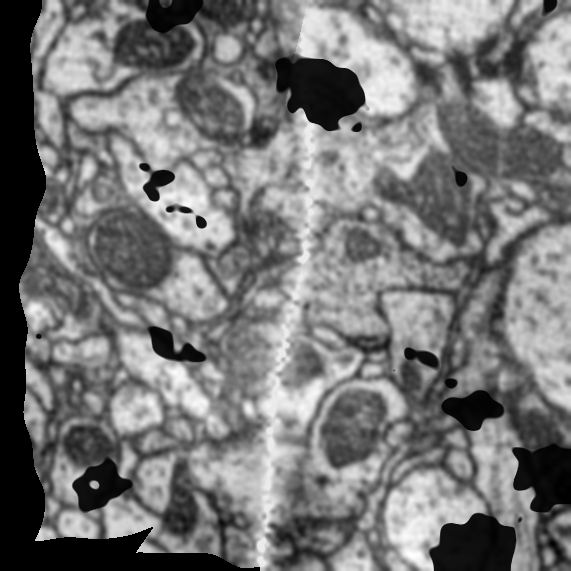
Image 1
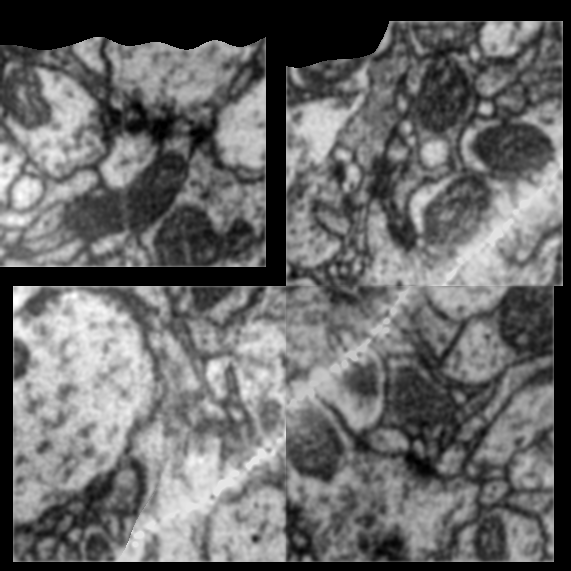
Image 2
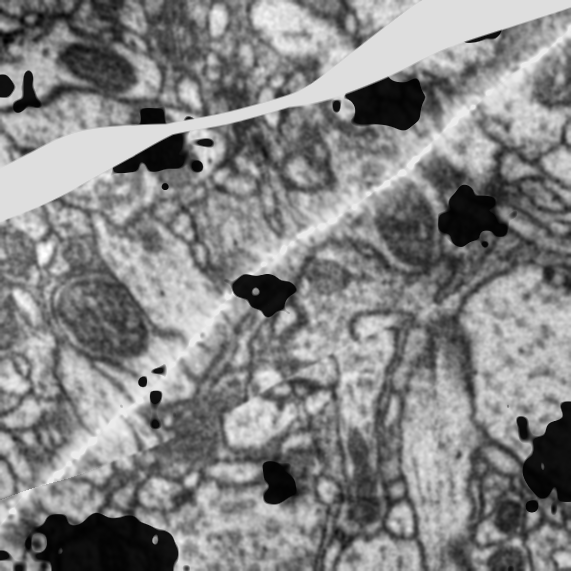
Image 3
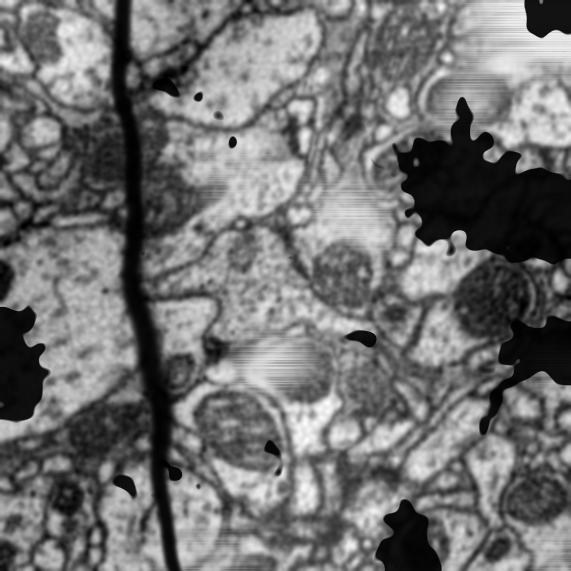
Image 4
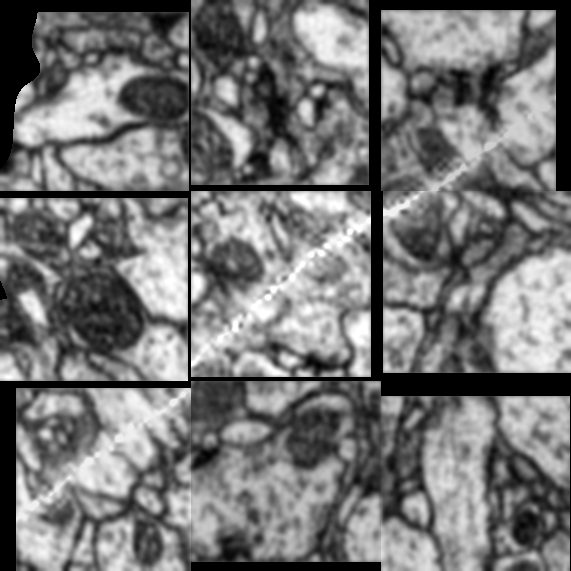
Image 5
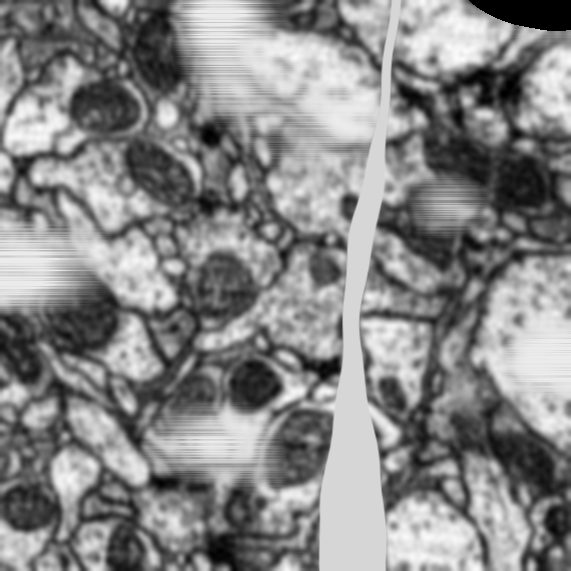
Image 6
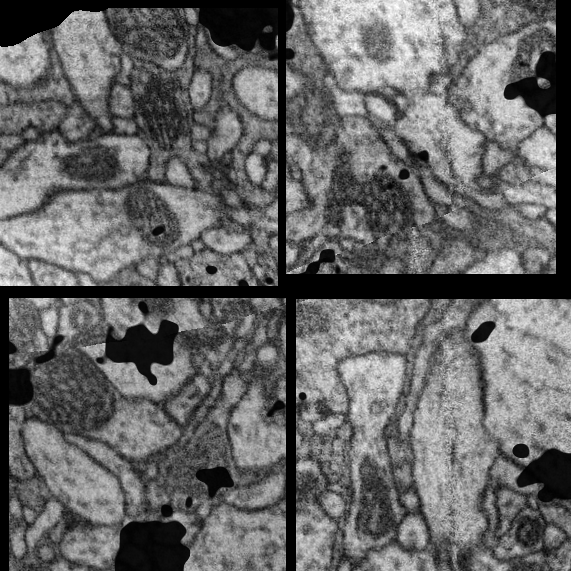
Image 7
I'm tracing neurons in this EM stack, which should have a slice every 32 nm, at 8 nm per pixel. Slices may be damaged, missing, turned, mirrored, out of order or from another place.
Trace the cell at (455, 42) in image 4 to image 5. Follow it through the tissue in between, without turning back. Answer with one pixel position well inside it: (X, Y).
(155, 47)

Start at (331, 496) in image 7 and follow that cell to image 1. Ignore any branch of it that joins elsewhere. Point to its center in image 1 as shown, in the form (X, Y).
(400, 433)

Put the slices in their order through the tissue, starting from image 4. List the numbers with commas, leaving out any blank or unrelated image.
4, 6, 1, 2, 5, 3, 7

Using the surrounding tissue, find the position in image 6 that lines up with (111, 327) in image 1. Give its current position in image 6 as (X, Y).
(56, 390)

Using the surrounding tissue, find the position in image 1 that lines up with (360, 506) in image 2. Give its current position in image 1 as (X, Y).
(304, 490)

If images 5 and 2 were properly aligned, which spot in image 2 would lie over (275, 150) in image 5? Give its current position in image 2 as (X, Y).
(383, 214)

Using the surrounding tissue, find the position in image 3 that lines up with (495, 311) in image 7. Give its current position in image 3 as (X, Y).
(492, 297)

